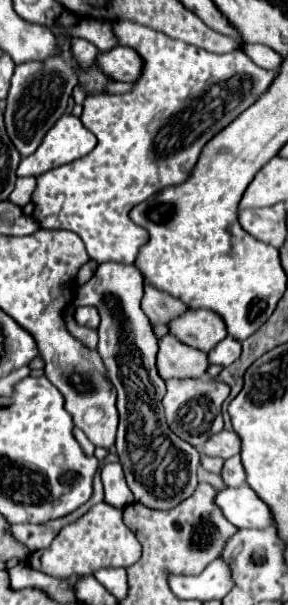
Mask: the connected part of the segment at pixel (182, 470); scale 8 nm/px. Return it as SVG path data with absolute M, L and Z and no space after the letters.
M102 262L98 264L94 276L80 286L76 304L78 306L94 306L100 312L100 326L98 326L98 354L106 366L108 378L118 390L118 412L120 412L120 426L118 426L118 436L116 436L116 450L120 456L120 462L124 466L126 482L130 490L136 496L136 502L142 502L148 508L174 508L192 492L196 490L198 478L196 470L200 466L202 454L190 446L188 442L180 440L166 424L164 408L162 408L162 396L164 396L164 380L160 378L156 370L156 354L158 354L158 338L154 336L146 314L140 308L140 300L144 296L144 278L136 266L120 264L120 262Z

